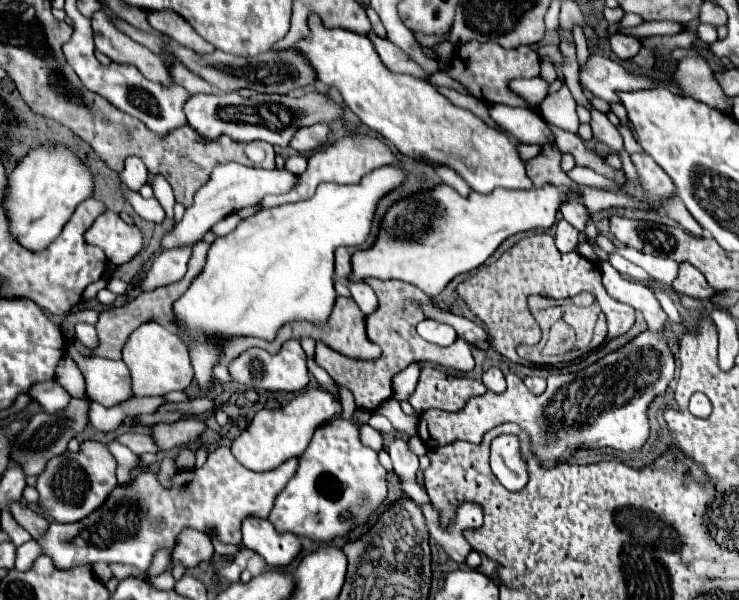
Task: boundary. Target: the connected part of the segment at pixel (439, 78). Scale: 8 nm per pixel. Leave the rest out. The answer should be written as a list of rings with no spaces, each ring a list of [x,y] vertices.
[[[437,71],[429,76],[429,84],[431,84],[432,86],[437,86],[437,88],[448,87],[465,95],[469,95],[469,92],[467,92],[467,90],[465,90],[465,88],[463,88],[461,84],[455,82],[455,80],[441,71]]]

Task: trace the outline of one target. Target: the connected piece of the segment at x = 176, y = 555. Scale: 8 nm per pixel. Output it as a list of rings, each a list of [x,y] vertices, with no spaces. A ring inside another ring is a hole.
[[[187,528],[187,530],[181,532],[181,536],[177,540],[181,540],[181,542],[173,550],[173,556],[171,556],[171,562],[167,566],[167,572],[173,570],[175,562],[179,562],[183,568],[195,568],[201,562],[211,560],[213,544],[211,544],[209,536],[205,536],[203,532]]]

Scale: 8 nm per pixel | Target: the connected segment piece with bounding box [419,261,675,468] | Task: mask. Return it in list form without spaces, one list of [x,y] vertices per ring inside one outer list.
[[[607,261],[599,262],[599,268],[602,283],[609,296],[633,306],[635,310],[641,310],[649,324],[647,332],[639,334],[621,350],[603,356],[577,374],[549,376],[547,390],[539,396],[531,394],[517,374],[509,374],[507,390],[503,394],[487,392],[483,396],[469,398],[459,412],[429,408],[419,418],[419,438],[431,448],[447,446],[453,440],[477,444],[491,428],[505,422],[515,422],[529,434],[531,450],[537,456],[539,464],[545,468],[567,462],[581,448],[613,448],[621,452],[639,452],[649,438],[649,406],[657,396],[665,394],[667,382],[671,382],[675,372],[673,354],[665,338],[659,334],[663,330],[667,314],[649,286],[621,278],[621,274],[613,266],[609,266]]]

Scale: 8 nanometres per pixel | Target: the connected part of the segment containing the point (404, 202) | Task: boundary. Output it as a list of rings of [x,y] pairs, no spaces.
[[[447,184],[415,192],[389,206],[371,248],[353,252],[347,280],[397,278],[421,288],[429,298],[435,298],[457,274],[481,266],[505,238],[533,228],[549,228],[555,222],[565,194],[567,188],[545,186],[531,190],[497,188],[491,194],[471,192],[463,198]]]

